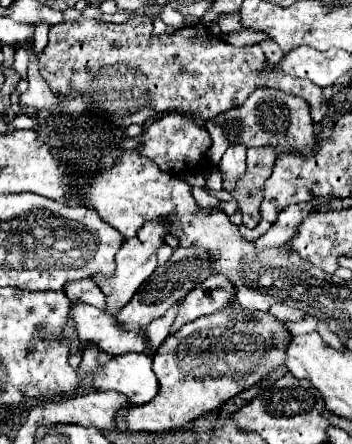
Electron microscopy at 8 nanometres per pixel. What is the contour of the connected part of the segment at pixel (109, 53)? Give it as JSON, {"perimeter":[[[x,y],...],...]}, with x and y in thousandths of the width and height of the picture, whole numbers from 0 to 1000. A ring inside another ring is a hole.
{"perimeter":[[[381,36],[352,54],[278,50],[278,45],[199,45],[170,50],[142,63],[142,95],[114,126],[114,167],[131,185],[148,185],[159,212],[233,212],[244,243],[273,252],[290,239],[290,257],[313,266],[324,284],[409,279],[415,270],[466,257],[466,252],[517,252],[597,270],[625,252],[676,243],[699,221],[733,198],[784,198],[795,207],[852,216],[881,234],[886,275],[915,275],[932,252],[932,230],[920,225],[915,198],[881,180],[830,176],[784,167],[773,176],[739,176],[744,153],[756,149],[756,126],[733,99],[670,108],[642,99],[631,86],[608,81],[580,54],[545,54],[506,63],[494,72],[466,72],[443,81],[432,72],[432,45],[415,36]]]}

